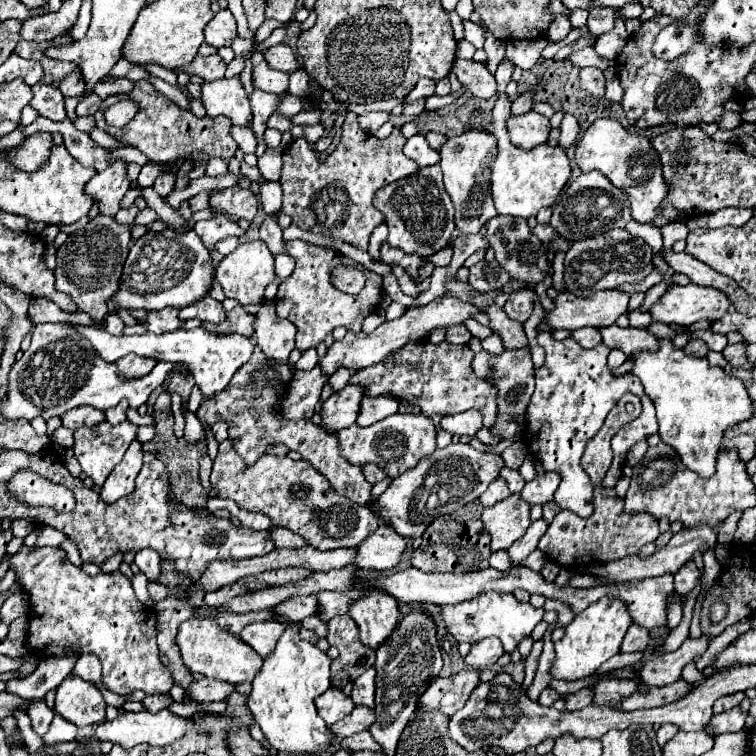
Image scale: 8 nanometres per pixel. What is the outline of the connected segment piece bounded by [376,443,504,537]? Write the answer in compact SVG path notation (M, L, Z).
M450 443L444 449L436 449L432 455L422 457L416 467L406 469L400 477L392 481L392 485L376 499L376 513L392 523L398 535L422 537L426 527L438 517L452 511L458 511L464 503L480 497L486 491L488 483L492 483L504 461L500 455L476 451L464 443Z

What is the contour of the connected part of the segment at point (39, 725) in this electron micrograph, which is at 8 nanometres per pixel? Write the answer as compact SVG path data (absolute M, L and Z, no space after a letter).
M32 701L32 711L28 713L28 717L32 719L32 729L42 737L50 727L54 711L50 707L46 707L44 701Z

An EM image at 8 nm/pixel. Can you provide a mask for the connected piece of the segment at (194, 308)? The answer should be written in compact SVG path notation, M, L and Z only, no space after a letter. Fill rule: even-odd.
M206 295L204 299L188 305L188 307L182 307L178 317L182 321L186 319L200 319L202 323L204 321L210 321L210 323L222 323L224 321L224 307L222 303L214 301L210 295Z

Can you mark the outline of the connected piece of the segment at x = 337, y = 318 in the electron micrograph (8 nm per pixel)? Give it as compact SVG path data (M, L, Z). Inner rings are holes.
M300 239L288 241L286 251L288 251L290 257L294 257L296 269L284 283L280 283L274 303L276 303L276 315L282 317L282 319L292 321L296 325L296 329L298 329L296 331L296 347L300 351L316 347L336 327L346 327L348 331L358 333L360 327L362 327L362 321L370 313L374 313L378 303L380 303L380 297L382 297L382 277L378 273L372 273L372 271L360 267L356 261L352 261L350 257L346 257L342 253L336 253L332 249L324 249L324 247L316 247L316 245L304 243ZM338 265L354 265L354 267L364 271L366 285L364 285L364 289L358 295L346 295L346 293L338 291L330 283L330 273Z

